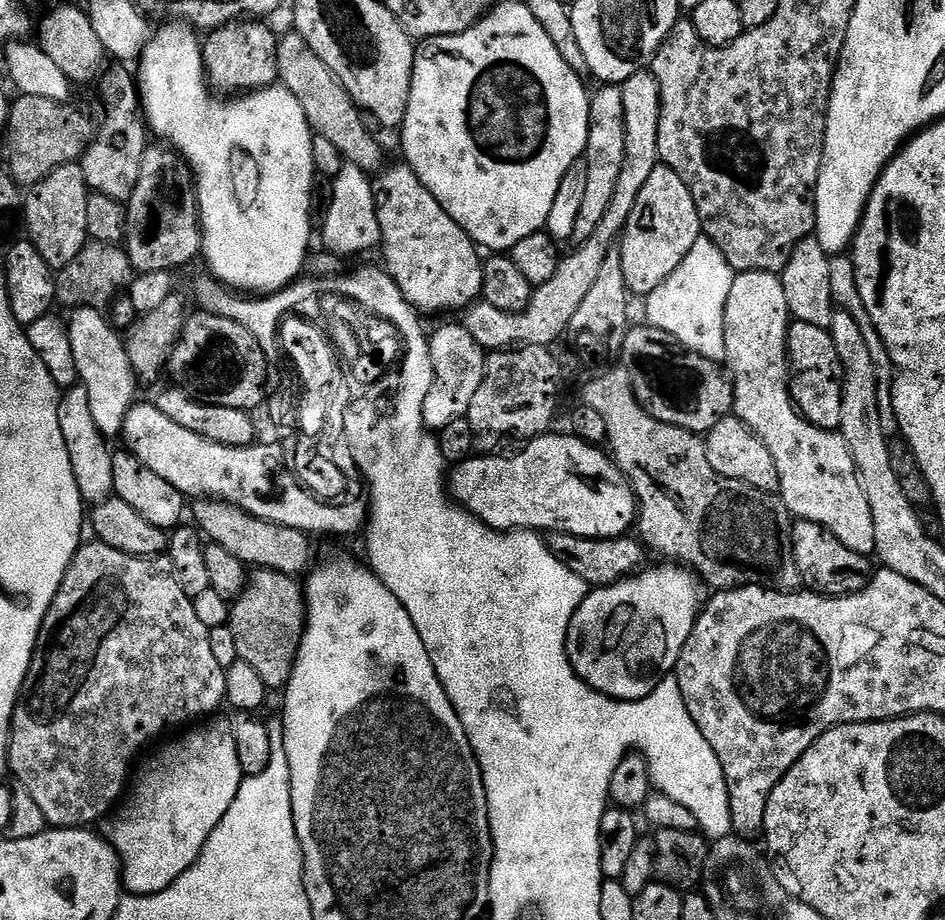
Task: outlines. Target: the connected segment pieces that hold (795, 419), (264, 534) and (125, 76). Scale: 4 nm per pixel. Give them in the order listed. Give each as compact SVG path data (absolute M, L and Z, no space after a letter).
M742 272L733 275L732 285L730 286L730 298L726 298L726 314L724 315L724 329L726 330L726 361L727 371L730 373L730 383L732 385L732 412L742 422L746 422L746 426L750 426L750 430L758 438L762 438L762 442L766 442L766 446L770 450L770 454L774 454L774 466L778 466L778 478L780 479L779 497L784 501L789 513L796 520L809 520L818 526L822 526L826 530L830 530L830 534L834 534L834 538L838 538L838 542L842 542L842 546L850 546L850 550L854 550L859 556L871 557L876 550L876 539L874 538L874 514L870 514L870 502L866 502L866 494L860 485L860 479L856 473L856 463L848 449L848 443L844 441L839 431L827 432L824 428L819 428L804 419L800 415L797 407L792 402L792 393L788 386L788 377L790 375L790 361L788 358L788 325L790 323L790 315L788 313L786 295L783 289L781 277L774 272Z
M200 498L193 504L196 505L193 508L191 505L190 516L191 519L192 516L196 519L195 527L211 543L222 546L222 550L226 550L229 554L234 554L234 558L238 558L238 562L242 562L249 569L265 568L270 572L279 572L281 576L293 578L299 577L299 572L304 574L309 571L313 563L312 546L305 533L254 518L250 513L235 508L233 504L228 504L224 500Z
M112 67L98 81L100 100L104 103L104 125L99 125L95 140L78 163L92 192L126 202L134 194L134 186L138 186L138 170L142 170L144 151L150 146L150 133L142 119L137 77L124 69L127 67Z

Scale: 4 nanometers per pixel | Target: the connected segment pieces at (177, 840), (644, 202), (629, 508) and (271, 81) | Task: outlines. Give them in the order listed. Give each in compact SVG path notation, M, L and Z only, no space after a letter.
M212 718L199 726L189 727L180 734L185 736L180 736L169 744L161 743L161 748L141 768L139 765L135 769L126 799L103 821L103 835L120 857L122 884L131 895L153 896L186 874L186 870L190 870L206 846L210 834L214 834L218 822L222 822L226 810L230 810L230 802L234 802L238 794L244 775L242 766L238 766L238 746L234 746L232 725L227 719L216 719L220 718Z
M657 166L654 174L646 178L646 186L642 186L642 194L634 202L634 210L630 210L630 218L618 241L622 258L622 275L626 278L626 286L633 297L647 298L658 286L662 286L682 266L682 258L690 254L690 246L702 239L702 229L698 210L694 206L694 198L674 174L674 170Z
M545 434L527 441L521 447L524 449L509 460L499 460L496 454L476 454L455 465L446 480L451 499L471 516L477 516L488 528L502 532L539 530L544 534L581 536L591 540L609 540L625 535L628 527L637 523L638 505L631 484L616 467L611 455L571 434L552 435Z
M241 18L211 29L203 37L204 70L206 79L217 93L247 94L271 88L280 79L278 74L277 33L267 28L267 23L256 18Z

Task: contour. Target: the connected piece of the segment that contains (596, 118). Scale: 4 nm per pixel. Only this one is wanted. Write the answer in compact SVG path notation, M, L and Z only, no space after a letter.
M614 84L600 86L597 92L591 93L588 105L590 106L590 126L582 160L586 164L587 187L570 239L573 245L586 242L590 234L598 230L598 222L602 222L606 210L610 210L610 201L614 199L614 189L618 186L618 177L622 174L622 162L626 158L626 118L625 111L622 110L620 87Z

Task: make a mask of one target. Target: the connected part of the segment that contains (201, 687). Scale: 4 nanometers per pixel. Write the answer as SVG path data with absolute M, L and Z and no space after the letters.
M81 543L62 578L62 586L58 586L58 594L54 594L54 602L51 603L50 610L47 611L40 627L36 648L32 651L30 670L26 674L12 715L12 731L8 733L8 772L16 775L19 787L26 794L30 794L30 798L34 798L38 810L42 810L45 825L52 828L87 829L89 826L99 825L121 803L130 780L130 773L134 768L132 759L151 740L159 741L161 739L159 736L171 728L183 729L189 722L196 722L219 713L216 711L219 710L220 704L222 708L226 700L226 670L219 666L214 654L211 653L209 636L211 629L199 621L192 605L193 597L182 594L182 586L178 586L171 571L164 566L159 568L156 565L159 563L155 559L122 554L105 544L91 543Z

